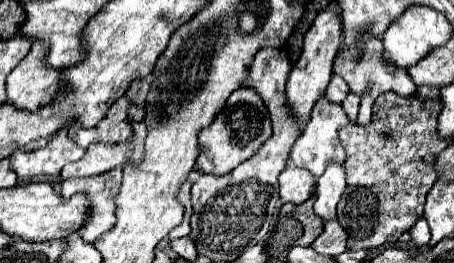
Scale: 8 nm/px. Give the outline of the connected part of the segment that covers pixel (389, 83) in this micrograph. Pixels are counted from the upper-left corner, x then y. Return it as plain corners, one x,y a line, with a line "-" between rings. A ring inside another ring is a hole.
368,38
368,42
360,44
356,42
354,46
348,46
348,50
340,50
336,60
334,60
334,70
346,80
346,84
350,86
350,92
360,96
360,114
358,114
358,124
368,124
372,118
372,104
376,102
376,98
388,90
394,90
396,94
414,94
416,92
416,84
412,82
410,74
406,72
406,68
398,68
398,66
386,66
382,62
382,42
380,38

